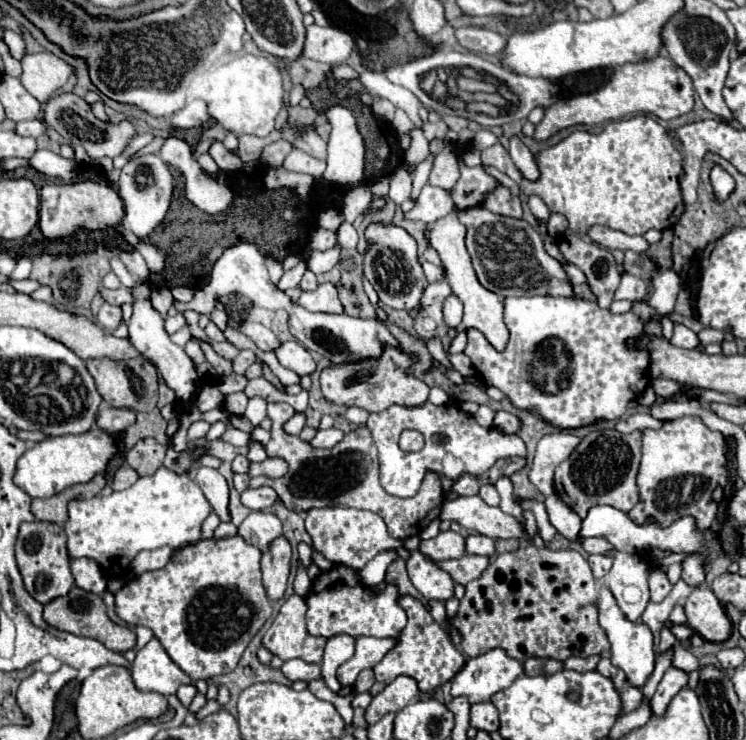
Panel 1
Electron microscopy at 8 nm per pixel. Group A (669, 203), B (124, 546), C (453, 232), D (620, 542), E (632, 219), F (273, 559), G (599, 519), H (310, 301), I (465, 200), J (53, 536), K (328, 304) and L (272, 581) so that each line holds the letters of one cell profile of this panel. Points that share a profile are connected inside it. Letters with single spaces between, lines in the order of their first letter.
A E
B
C
D G
F L
H K
I
J

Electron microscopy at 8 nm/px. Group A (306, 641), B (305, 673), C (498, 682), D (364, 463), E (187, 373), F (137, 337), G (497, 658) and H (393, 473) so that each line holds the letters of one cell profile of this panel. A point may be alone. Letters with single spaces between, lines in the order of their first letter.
A
B
C G
D
E F
H

